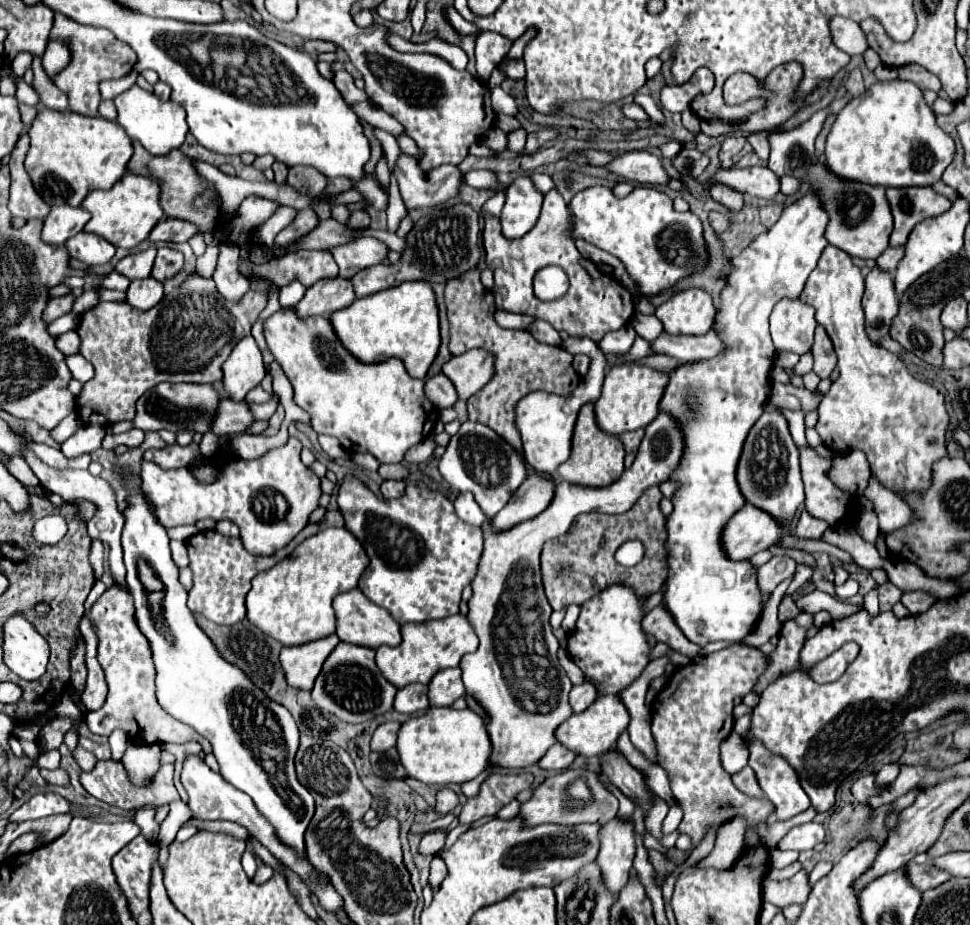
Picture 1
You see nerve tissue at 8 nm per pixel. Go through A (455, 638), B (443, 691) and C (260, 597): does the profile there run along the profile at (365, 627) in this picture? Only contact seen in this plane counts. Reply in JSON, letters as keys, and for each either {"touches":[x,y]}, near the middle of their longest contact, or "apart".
{"A":{"touches":[389,645]},"B":"apart","C":{"touches":[334,608]}}

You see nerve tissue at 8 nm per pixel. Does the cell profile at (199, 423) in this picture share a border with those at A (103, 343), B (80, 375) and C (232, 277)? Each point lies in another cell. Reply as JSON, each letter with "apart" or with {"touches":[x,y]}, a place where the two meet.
{"A":{"touches":[167,382]},"B":"apart","C":"apart"}

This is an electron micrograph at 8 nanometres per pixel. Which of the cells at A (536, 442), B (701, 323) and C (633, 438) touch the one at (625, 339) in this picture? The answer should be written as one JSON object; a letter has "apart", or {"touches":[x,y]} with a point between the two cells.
{"A":{"touches":[600,350]},"B":"apart","C":"apart"}

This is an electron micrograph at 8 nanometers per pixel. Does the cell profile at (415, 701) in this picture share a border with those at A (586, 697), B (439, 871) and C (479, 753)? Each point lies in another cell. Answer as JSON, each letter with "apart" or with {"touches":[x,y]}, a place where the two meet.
{"A":"apart","B":"apart","C":{"touches":[413,714]}}

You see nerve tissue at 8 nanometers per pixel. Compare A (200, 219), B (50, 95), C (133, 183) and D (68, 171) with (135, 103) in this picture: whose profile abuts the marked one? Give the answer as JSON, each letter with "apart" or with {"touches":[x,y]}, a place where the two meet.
{"A":{"touches":[154,154]},"B":"apart","C":"apart","D":{"touches":[125,130]}}

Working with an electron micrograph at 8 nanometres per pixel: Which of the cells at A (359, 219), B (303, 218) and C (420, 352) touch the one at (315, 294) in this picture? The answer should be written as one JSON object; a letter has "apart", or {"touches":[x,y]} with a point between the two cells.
{"A":"apart","B":"apart","C":{"touches":[342,308]}}

